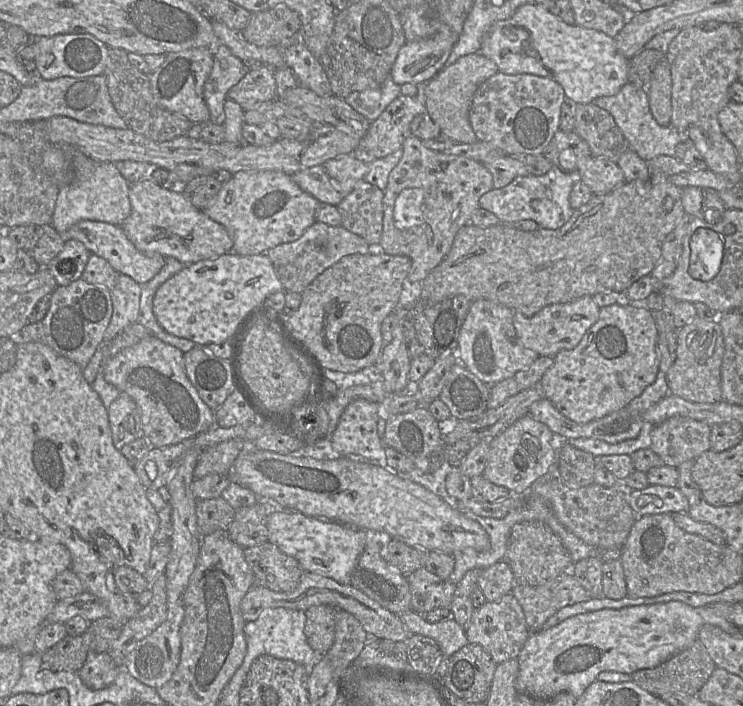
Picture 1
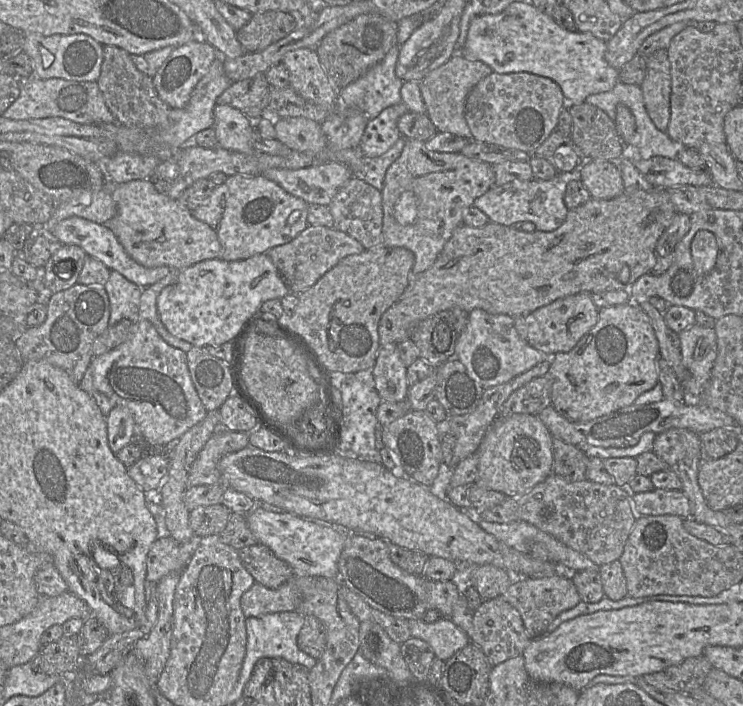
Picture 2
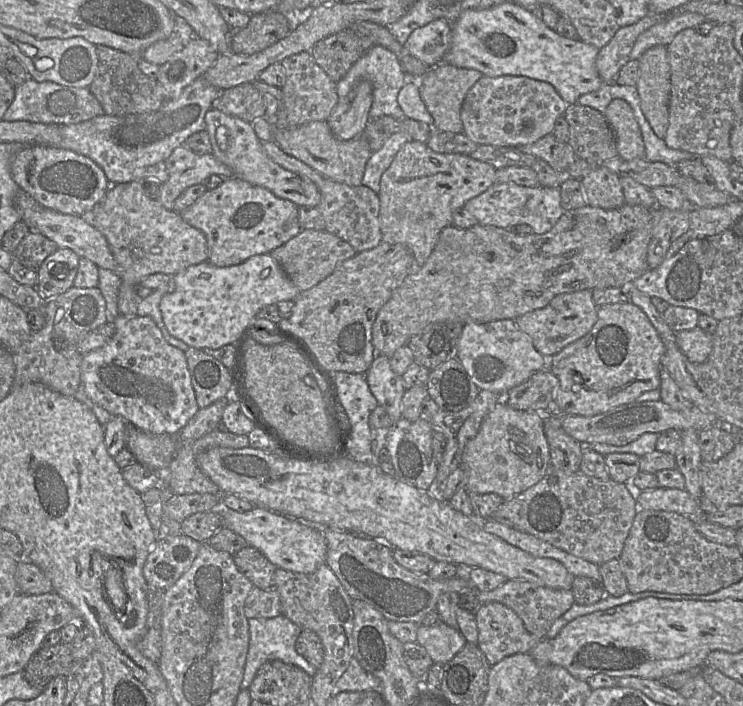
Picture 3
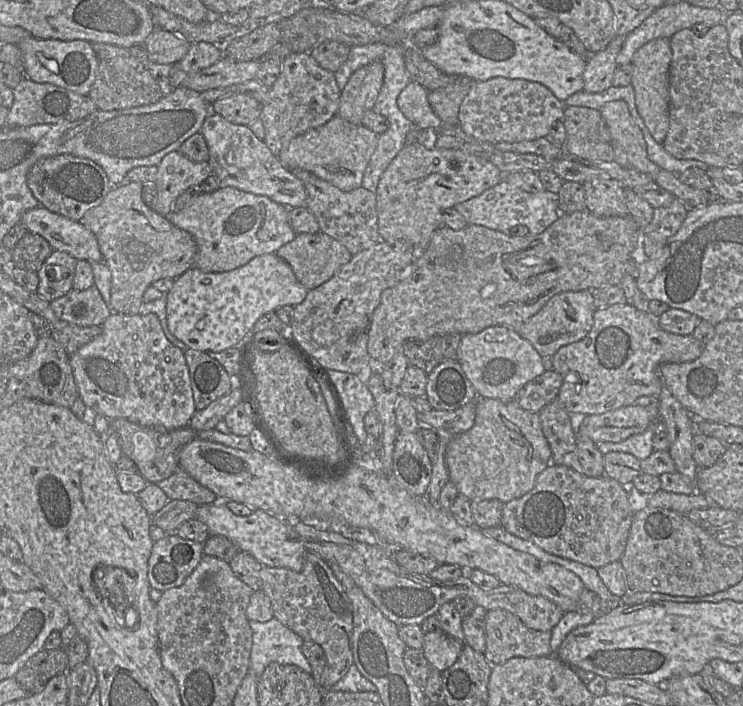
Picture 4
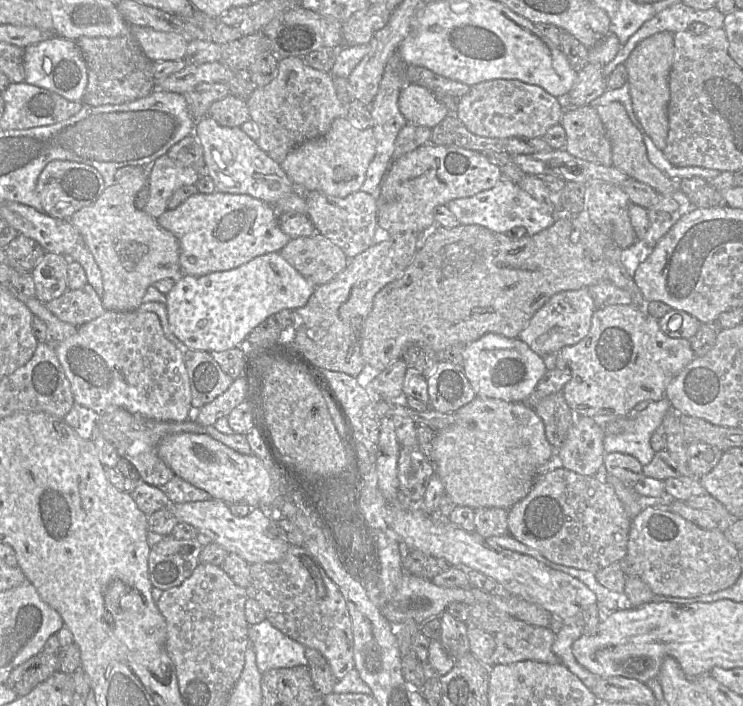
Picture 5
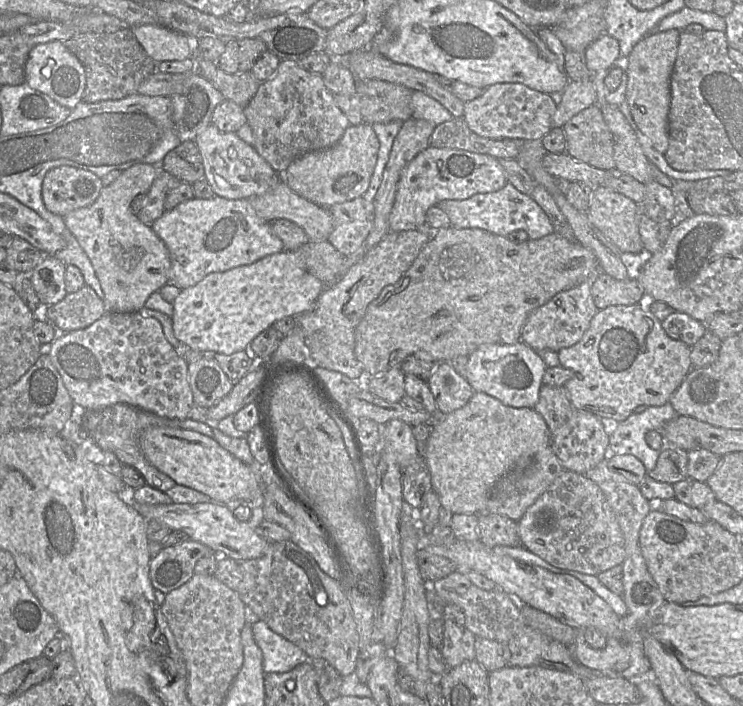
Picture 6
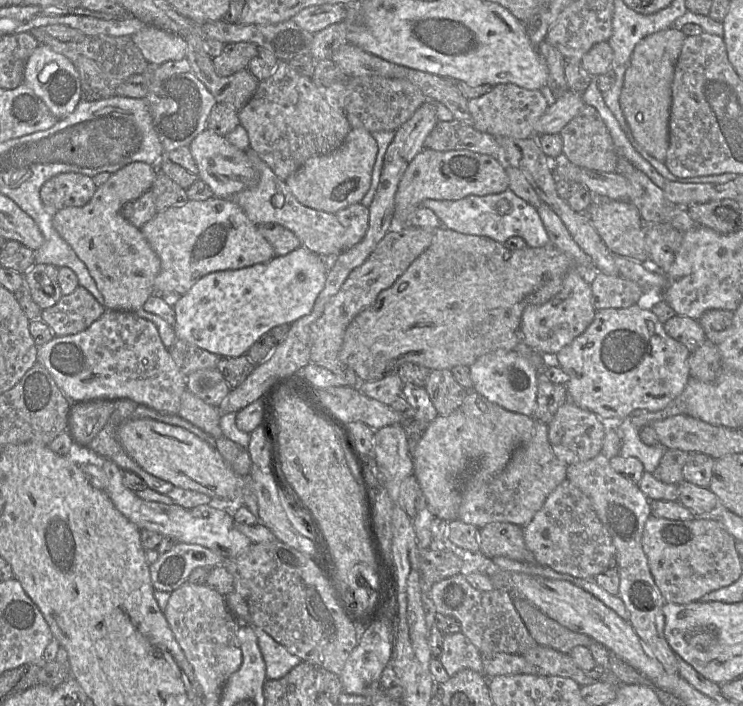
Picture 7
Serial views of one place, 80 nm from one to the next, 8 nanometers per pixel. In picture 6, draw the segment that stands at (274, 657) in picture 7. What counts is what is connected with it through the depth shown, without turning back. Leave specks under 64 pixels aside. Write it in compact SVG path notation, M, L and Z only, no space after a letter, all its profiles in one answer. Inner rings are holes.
M264 621L252 624L252 633L263 655L263 671L285 673L310 660L298 646L272 631Z

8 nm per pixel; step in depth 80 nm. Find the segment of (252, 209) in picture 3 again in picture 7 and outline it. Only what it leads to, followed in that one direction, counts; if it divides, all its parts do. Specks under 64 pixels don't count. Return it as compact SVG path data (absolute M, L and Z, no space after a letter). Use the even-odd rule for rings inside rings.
M212 197L204 201L188 200L185 204L175 205L165 209L164 211L158 212L154 218L148 221L145 225L141 227L141 232L144 238L149 243L150 247L156 253L160 259L160 272L154 281L154 294L166 295L171 292L178 293L180 295L185 294L190 290L190 288L203 276L223 270L237 270L255 264L265 263L275 257L275 252L272 245L260 234L258 226L253 224L244 211L231 199L222 199L218 197Z

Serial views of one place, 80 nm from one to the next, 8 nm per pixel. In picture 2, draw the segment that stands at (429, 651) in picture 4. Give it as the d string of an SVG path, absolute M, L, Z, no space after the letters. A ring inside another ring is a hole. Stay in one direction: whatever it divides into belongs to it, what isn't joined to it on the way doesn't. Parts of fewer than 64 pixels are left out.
M444 618L434 623L426 623L423 619L409 619L408 625L412 637L427 642L432 647L436 658L442 661L447 661L470 642L466 632L459 628L451 618Z

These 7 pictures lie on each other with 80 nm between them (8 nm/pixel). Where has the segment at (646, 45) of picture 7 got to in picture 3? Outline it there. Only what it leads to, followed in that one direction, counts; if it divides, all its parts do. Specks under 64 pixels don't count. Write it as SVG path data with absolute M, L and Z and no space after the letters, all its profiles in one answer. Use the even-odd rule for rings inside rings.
M656 45L639 58L636 83L641 109L656 136L664 139L669 126L671 70L667 47Z

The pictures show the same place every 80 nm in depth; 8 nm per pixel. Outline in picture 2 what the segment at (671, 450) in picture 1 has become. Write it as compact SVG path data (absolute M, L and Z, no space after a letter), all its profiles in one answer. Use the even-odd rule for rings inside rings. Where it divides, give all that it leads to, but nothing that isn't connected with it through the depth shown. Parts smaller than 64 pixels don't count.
M671 428L655 436L652 452L669 468L675 469L685 457L702 455L702 444L698 433L684 428Z

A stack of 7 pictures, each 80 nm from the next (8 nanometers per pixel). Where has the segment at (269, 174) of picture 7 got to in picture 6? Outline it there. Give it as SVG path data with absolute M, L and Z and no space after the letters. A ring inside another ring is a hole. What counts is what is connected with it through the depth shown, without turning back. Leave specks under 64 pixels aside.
M283 180L266 193L249 198L249 202L264 221L290 220L304 230L311 242L327 241L333 231L328 208L299 196Z

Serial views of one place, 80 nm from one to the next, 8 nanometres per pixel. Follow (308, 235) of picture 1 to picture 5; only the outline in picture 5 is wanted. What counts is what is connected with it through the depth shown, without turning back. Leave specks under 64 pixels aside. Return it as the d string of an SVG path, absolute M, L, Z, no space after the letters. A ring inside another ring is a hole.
M318 232L290 239L279 253L313 286L331 281L350 260L336 244Z

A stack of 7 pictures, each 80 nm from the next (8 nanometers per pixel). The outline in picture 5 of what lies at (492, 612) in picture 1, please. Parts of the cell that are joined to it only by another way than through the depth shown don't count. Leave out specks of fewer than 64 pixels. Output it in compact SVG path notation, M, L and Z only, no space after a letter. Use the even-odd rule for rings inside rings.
M509 617L493 636L496 644L494 652L496 664L525 660L548 664L561 662L552 650L555 634L549 627L531 625Z

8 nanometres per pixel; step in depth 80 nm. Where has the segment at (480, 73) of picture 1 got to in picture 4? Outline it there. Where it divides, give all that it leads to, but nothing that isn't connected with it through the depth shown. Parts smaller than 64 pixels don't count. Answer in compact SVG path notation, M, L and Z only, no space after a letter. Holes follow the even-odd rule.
M464 76L451 77L451 81L445 87L428 91L428 102L443 124L459 124L460 105L473 81Z

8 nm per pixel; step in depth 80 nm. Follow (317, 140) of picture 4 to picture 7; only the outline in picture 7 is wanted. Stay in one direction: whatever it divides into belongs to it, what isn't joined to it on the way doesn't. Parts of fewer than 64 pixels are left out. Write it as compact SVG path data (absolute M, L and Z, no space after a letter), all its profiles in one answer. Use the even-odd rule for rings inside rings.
M352 128L340 147L308 158L285 183L302 205L336 214L364 198L371 185L377 153L378 145L372 133L364 128Z

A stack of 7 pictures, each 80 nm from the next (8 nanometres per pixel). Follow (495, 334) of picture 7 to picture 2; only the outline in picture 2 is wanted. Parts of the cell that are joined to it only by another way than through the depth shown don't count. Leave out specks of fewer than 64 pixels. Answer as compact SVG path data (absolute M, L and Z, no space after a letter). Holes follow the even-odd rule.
M636 189L625 190L612 199L590 198L584 204L568 210L562 225L550 232L525 232L490 221L481 227L461 224L453 231L434 264L426 271L412 275L398 301L383 313L378 324L380 345L405 341L410 338L412 328L418 322L451 308L466 312L482 309L490 314L516 317L581 292L629 291L639 277L650 273L655 266L656 243L675 215L676 210L666 189Z

